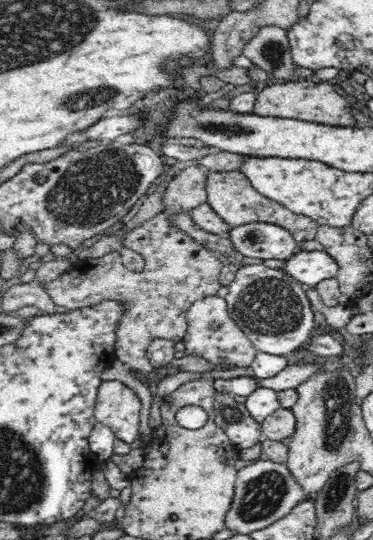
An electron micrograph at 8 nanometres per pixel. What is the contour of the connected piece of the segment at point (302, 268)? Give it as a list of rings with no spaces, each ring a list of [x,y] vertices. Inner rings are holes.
[[[297,251],[279,268],[306,288],[337,275],[336,262],[325,251]]]

